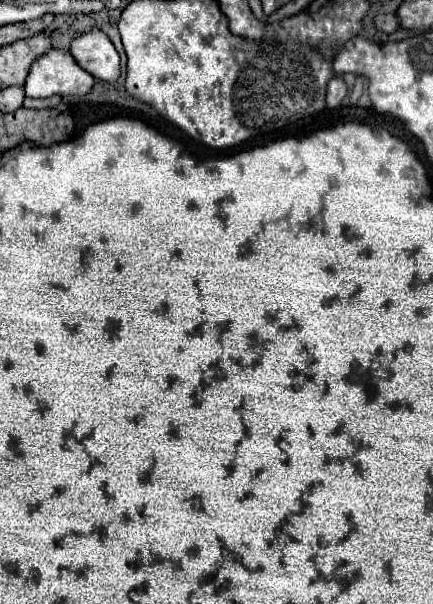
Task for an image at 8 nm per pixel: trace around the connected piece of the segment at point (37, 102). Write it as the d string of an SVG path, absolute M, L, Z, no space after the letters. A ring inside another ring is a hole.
M55 95L55 97L49 97L49 99L25 99L23 107L29 107L29 109L51 109L51 107L57 107L61 103L61 97Z

